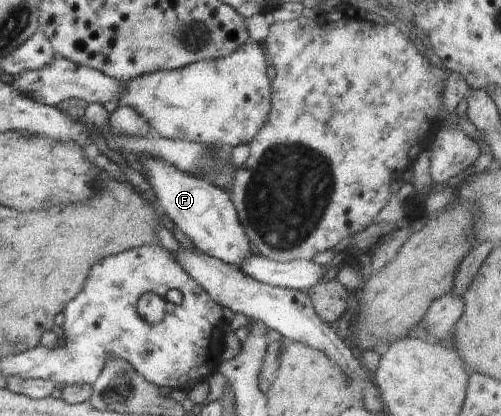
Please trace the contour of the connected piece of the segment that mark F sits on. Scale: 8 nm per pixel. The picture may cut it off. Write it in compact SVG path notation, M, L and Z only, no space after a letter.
M138 157L142 175L152 184L162 213L167 214L195 248L232 266L242 266L250 258L250 241L238 220L230 191L214 186L201 176L182 172L162 160Z

